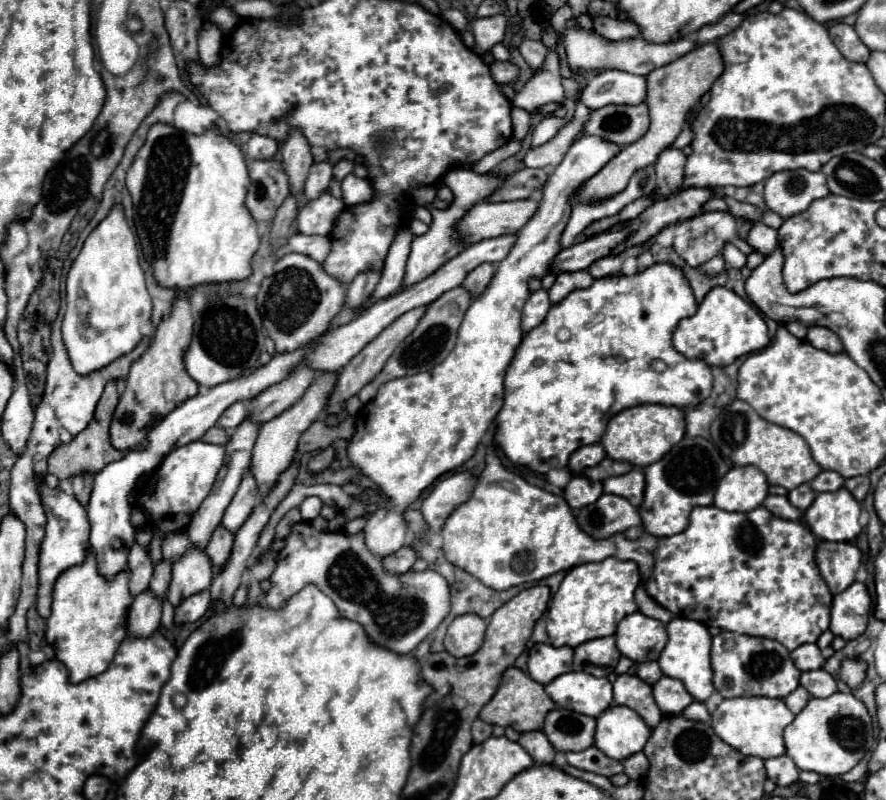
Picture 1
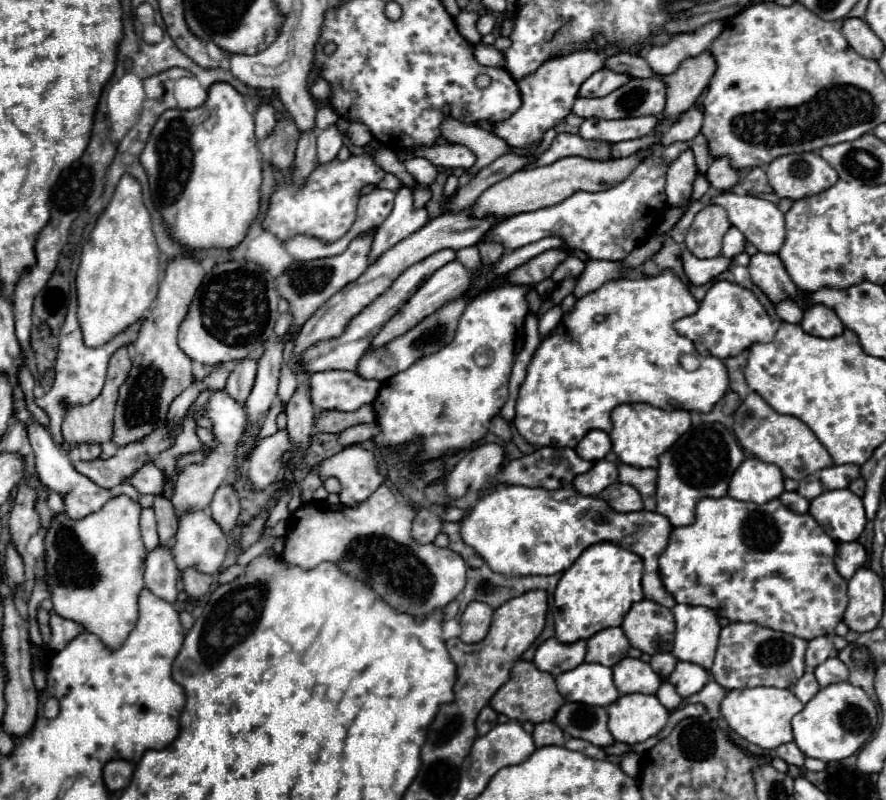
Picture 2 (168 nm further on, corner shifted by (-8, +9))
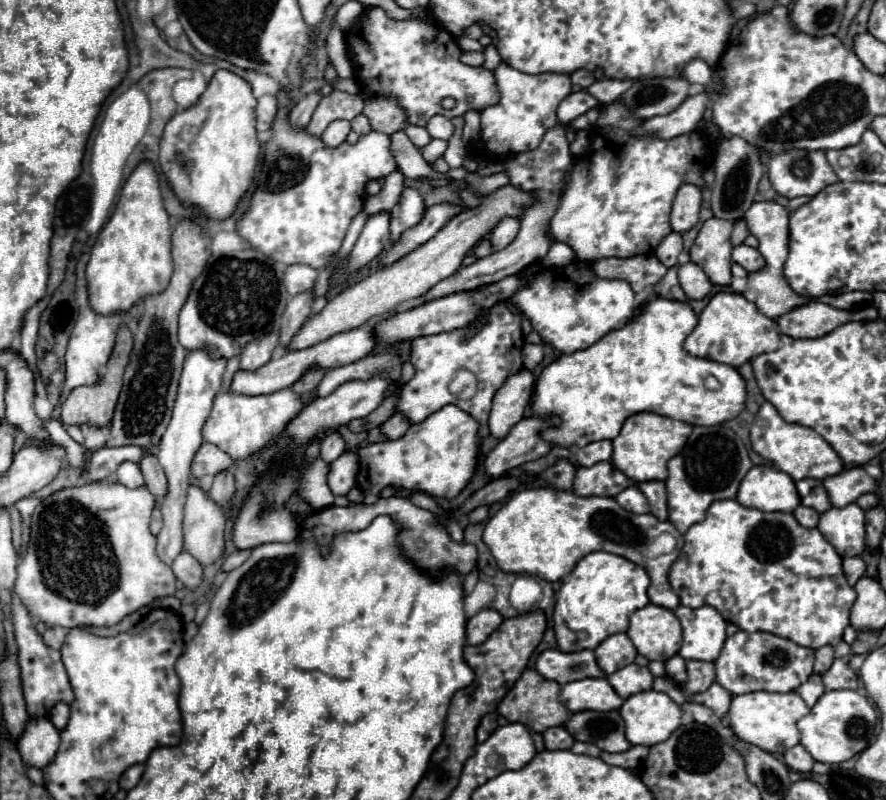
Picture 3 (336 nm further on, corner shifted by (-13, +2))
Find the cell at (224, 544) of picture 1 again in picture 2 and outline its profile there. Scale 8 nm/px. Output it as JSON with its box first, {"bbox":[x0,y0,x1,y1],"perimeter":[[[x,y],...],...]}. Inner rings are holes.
{"bbox":[209,483,239,533],"perimeter":[[[223,483],[217,489],[209,509],[211,509],[213,519],[223,529],[223,533],[231,533],[235,523],[237,523],[237,517],[239,517],[239,499],[237,499],[237,495],[229,483]]]}

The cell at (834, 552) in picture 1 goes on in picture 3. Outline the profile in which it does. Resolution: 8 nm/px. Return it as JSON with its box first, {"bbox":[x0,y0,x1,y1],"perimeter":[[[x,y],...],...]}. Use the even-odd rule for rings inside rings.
{"bbox":[842,556,866,586],"perimeter":[[[860,556],[844,558],[842,562],[844,562],[842,566],[844,566],[844,574],[846,574],[846,578],[848,578],[848,584],[850,584],[850,586],[854,586],[854,584],[864,576],[866,564],[864,564],[864,560],[862,560]]]}

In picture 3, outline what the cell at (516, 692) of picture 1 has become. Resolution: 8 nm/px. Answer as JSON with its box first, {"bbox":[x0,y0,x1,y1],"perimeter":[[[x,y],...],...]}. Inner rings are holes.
{"bbox":[498,670,570,732],"perimeter":[[[524,670],[520,680],[514,684],[514,688],[504,696],[504,700],[498,706],[498,712],[508,720],[508,722],[520,722],[532,732],[544,732],[546,728],[552,726],[562,726],[570,712],[566,710],[564,704],[558,702],[560,694],[560,684],[554,680],[546,680],[540,676],[536,670]]]}

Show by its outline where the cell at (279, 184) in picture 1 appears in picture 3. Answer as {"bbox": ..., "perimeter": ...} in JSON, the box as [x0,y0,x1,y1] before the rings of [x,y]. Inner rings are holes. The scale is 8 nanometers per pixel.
{"bbox":[290,90,322,126],"perimeter":[[[320,90],[306,94],[306,96],[294,106],[294,110],[290,112],[290,122],[292,122],[294,126],[306,126],[306,124],[310,122],[310,118],[312,118],[314,108],[318,106],[320,98],[322,98]]]}

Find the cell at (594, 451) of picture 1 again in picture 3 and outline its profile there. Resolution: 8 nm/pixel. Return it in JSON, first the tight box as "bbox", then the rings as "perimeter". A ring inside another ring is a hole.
{"bbox":[576,440,612,466],"perimeter":[[[600,440],[580,448],[576,452],[576,462],[580,466],[594,466],[596,462],[610,460],[610,456],[612,456],[612,440]]]}

